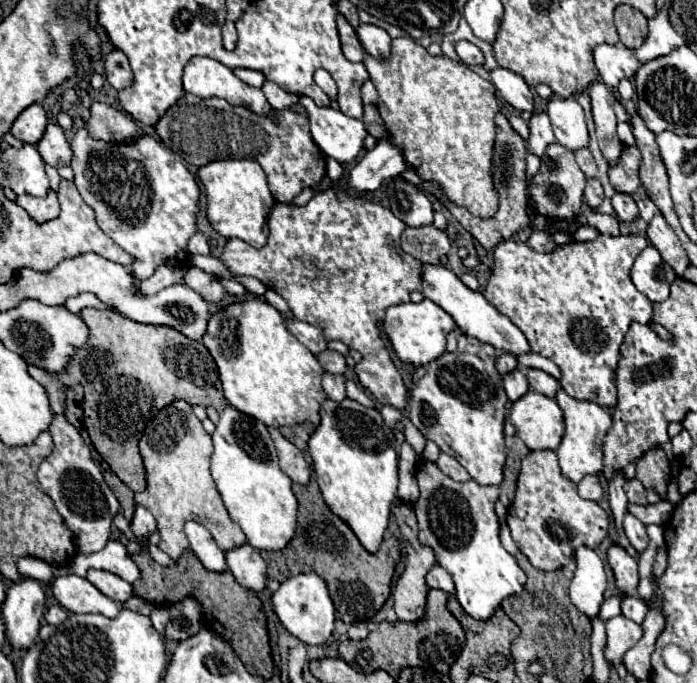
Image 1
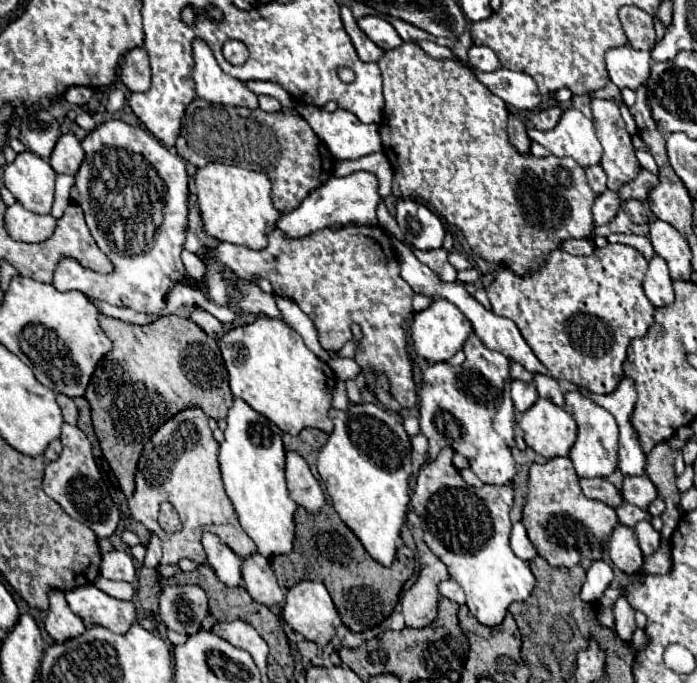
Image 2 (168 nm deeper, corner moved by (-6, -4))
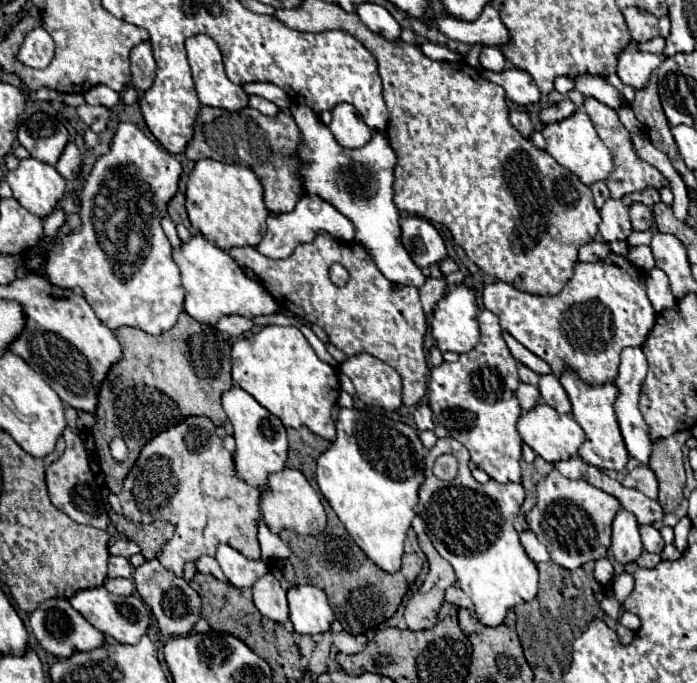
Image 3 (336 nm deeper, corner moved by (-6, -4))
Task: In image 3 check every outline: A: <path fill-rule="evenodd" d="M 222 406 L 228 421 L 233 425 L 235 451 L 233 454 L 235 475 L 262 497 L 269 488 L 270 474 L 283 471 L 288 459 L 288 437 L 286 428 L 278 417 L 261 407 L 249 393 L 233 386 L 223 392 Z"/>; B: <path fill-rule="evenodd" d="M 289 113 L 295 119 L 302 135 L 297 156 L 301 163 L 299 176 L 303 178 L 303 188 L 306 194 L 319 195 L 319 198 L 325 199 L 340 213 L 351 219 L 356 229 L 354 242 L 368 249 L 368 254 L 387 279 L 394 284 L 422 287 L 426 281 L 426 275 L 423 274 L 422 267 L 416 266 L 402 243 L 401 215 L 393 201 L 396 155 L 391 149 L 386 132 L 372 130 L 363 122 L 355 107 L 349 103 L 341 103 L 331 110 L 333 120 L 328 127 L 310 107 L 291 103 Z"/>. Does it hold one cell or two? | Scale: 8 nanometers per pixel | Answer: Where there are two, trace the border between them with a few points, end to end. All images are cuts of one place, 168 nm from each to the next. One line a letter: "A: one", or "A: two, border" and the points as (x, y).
A: one
B: two, border (328, 127), (332, 136), (343, 147), (347, 148), (359, 148), (371, 138), (374, 131)

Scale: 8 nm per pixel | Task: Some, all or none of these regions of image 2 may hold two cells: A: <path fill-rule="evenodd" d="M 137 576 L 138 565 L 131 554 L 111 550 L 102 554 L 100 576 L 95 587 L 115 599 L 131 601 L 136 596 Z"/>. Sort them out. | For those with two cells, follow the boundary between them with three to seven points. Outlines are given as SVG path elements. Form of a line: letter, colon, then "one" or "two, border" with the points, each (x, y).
A: two, border (100, 576), (118, 580), (136, 583)

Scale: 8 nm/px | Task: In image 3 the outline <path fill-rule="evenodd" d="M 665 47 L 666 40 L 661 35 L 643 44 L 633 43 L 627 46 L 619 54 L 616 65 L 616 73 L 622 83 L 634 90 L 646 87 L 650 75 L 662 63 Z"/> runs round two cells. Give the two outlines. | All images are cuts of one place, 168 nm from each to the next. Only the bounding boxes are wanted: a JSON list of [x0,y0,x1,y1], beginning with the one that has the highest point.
[[633,35,666,57],[616,45,662,90]]

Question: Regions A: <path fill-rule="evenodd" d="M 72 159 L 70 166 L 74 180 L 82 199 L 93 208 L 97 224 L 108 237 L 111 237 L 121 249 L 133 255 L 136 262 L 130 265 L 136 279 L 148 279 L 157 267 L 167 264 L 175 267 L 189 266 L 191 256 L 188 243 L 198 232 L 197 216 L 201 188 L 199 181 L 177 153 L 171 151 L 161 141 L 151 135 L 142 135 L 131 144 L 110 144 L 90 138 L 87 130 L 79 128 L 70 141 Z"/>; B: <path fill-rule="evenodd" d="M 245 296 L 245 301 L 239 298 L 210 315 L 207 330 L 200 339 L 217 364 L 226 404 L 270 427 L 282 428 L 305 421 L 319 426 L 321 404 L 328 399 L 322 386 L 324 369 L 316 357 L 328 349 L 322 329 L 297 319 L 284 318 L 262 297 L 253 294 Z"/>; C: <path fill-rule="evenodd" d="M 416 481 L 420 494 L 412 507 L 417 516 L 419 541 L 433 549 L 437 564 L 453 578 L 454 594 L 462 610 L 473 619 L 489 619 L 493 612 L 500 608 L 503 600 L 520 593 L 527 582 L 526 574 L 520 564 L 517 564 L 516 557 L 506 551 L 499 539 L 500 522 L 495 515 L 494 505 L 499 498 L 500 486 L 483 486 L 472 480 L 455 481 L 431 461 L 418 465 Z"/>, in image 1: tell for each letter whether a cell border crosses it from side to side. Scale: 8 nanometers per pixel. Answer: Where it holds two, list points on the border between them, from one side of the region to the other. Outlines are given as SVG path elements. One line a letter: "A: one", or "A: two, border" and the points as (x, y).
A: one
B: two, border (285, 318), (286, 326), (315, 356)
C: one

